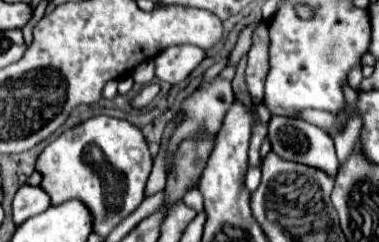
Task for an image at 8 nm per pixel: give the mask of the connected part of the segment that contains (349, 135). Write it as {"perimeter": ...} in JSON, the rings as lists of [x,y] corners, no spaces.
{"perimeter":[[[352,112],[352,118],[348,120],[348,126],[342,134],[336,134],[334,136],[334,142],[336,142],[336,154],[338,154],[338,160],[340,162],[346,162],[346,158],[350,156],[350,150],[354,150],[354,144],[358,140],[358,132],[362,128],[362,122],[358,118],[356,112]]]}

